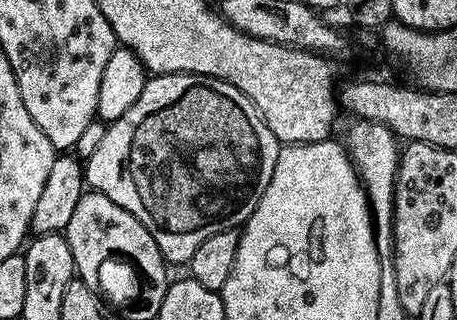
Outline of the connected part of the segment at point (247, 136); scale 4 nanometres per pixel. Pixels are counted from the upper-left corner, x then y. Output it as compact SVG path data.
M159 73L147 80L144 91L140 91L140 99L136 99L136 103L132 103L132 107L128 107L128 111L124 111L120 119L107 124L100 147L96 147L96 151L92 151L92 155L85 158L84 181L93 192L103 193L105 197L112 199L112 203L124 207L124 211L140 219L140 223L144 223L144 227L156 239L156 247L160 247L163 257L171 266L185 266L192 259L196 247L204 243L204 239L209 239L211 235L220 235L220 231L225 229L237 230L245 225L252 211L256 211L272 179L279 148L280 142L276 139L276 135L268 131L264 119L258 114L248 95L244 95L232 83L224 83L220 79L199 73Z

